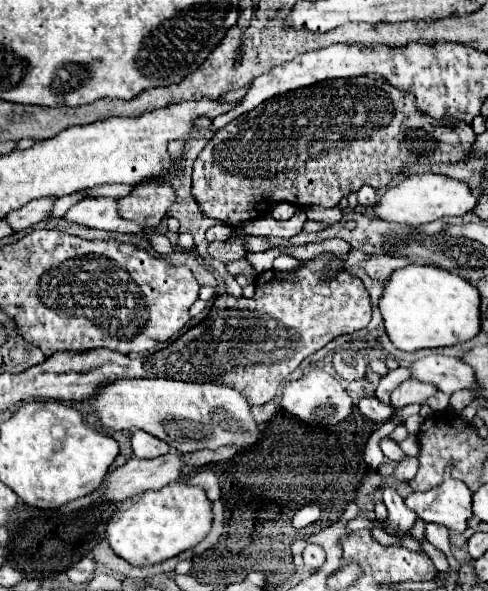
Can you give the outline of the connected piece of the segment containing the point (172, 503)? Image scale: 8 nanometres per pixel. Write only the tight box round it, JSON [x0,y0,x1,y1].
[108,482,212,566]

